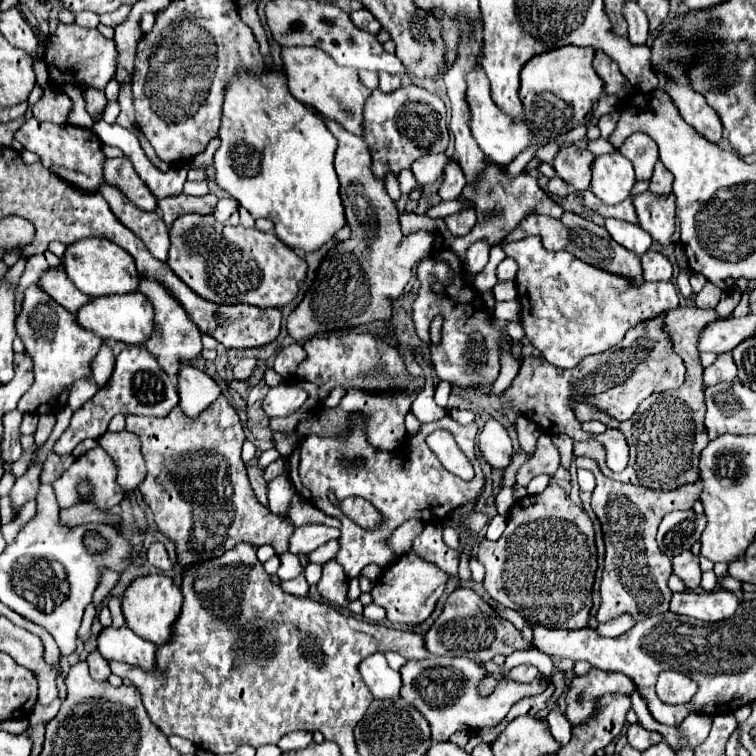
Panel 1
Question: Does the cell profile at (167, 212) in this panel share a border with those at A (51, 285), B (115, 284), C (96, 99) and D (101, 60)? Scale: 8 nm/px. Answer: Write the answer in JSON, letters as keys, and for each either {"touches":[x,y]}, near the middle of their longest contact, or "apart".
{"A":"apart","B":"apart","C":"apart","D":"apart"}

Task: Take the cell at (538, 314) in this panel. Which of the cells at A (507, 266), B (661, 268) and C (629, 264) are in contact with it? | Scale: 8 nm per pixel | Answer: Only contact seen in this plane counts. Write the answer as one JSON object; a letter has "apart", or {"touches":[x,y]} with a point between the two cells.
{"A":{"touches":[517,265]},"B":{"touches":[656,281]},"C":{"touches":[575,256]}}

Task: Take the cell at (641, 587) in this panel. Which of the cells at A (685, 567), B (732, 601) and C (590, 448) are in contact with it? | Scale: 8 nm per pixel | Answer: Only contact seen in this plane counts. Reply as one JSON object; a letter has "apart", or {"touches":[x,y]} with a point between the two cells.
{"A":{"touches":[672,565]},"B":{"touches":[670,602]},"C":{"touches":[585,456]}}

